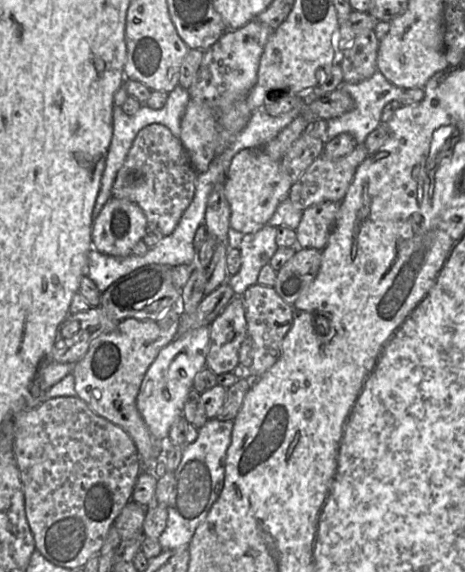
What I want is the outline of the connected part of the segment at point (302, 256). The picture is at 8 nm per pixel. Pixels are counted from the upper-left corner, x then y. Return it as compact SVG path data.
M296 248L295 254L277 272L273 286L291 306L310 287L322 263L322 250Z

